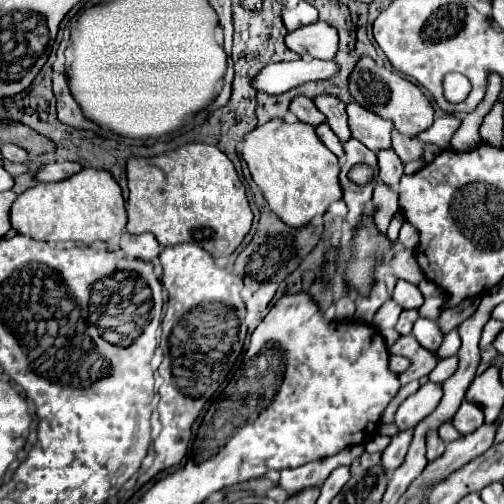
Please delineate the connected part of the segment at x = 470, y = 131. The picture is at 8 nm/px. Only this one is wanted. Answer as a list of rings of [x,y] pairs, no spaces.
[[[465,116],[461,128],[453,134],[449,146],[451,146],[455,152],[461,152],[461,150],[467,152],[467,150],[479,146],[479,144],[481,144],[481,138],[479,138],[479,134],[477,134],[479,124],[481,124],[481,116]]]

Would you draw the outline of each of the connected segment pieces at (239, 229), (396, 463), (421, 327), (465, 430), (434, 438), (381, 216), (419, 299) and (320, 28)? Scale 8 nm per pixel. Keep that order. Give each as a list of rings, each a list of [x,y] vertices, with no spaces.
[[[185,144],[173,152],[154,157],[132,157],[127,160],[127,232],[129,234],[155,234],[161,248],[175,246],[183,242],[199,244],[203,250],[211,252],[213,258],[229,256],[247,236],[253,212],[249,208],[245,188],[235,172],[233,162],[215,146],[209,144]]]
[[[409,429],[395,434],[391,438],[391,444],[383,452],[383,468],[385,470],[395,470],[403,464],[403,458],[407,454],[407,446],[410,445],[414,429]]]
[[[419,318],[417,322],[415,322],[415,326],[413,326],[413,336],[415,336],[415,340],[423,346],[423,348],[427,348],[427,350],[437,350],[439,346],[441,346],[441,342],[443,342],[443,334],[441,334],[441,330],[435,326],[435,322],[433,320],[427,320],[427,318]]]
[[[463,402],[459,406],[459,412],[455,412],[451,424],[461,432],[461,434],[469,434],[475,428],[479,428],[483,424],[483,412],[477,404],[471,402]]]
[[[435,430],[427,432],[427,454],[425,454],[427,462],[437,460],[439,456],[443,456],[443,452],[445,452],[445,442],[439,440],[439,436],[437,436]]]
[[[377,182],[375,192],[373,192],[373,200],[371,200],[371,208],[373,208],[373,222],[375,228],[381,234],[387,234],[389,222],[393,218],[393,214],[399,210],[399,202],[397,202],[397,192],[381,182]]]
[[[397,280],[395,288],[391,292],[391,300],[395,300],[401,308],[419,308],[423,304],[423,296],[421,296],[419,288],[405,280]]]
[[[315,22],[295,32],[289,32],[285,44],[301,58],[311,56],[319,60],[333,60],[339,48],[339,36],[335,28],[329,26],[327,22]]]

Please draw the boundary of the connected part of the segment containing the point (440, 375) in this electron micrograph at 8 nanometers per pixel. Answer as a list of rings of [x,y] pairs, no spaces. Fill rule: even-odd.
[[[457,356],[443,358],[443,360],[437,362],[437,366],[433,368],[433,372],[429,374],[429,380],[433,380],[433,382],[443,382],[443,380],[447,380],[447,378],[453,374],[455,368],[457,368]]]

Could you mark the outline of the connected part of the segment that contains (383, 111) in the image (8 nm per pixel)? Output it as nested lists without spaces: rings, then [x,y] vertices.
[[[363,56],[355,70],[349,76],[349,92],[357,104],[363,108],[375,112],[377,116],[383,116],[385,120],[393,122],[393,128],[407,138],[415,138],[419,132],[427,130],[435,120],[435,110],[429,102],[429,98],[421,92],[421,88],[405,78],[401,78],[395,72],[389,72],[387,68],[373,62],[369,56]]]

